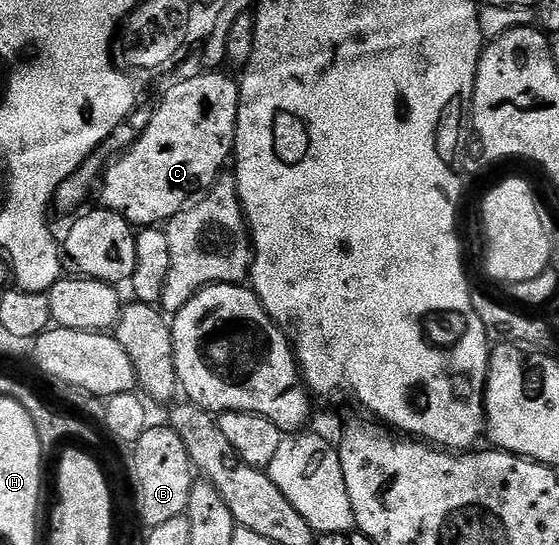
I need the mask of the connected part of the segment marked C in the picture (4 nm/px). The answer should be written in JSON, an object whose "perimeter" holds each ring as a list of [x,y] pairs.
{"perimeter":[[[223,71],[203,72],[207,73],[177,82],[164,95],[163,102],[151,109],[149,127],[145,127],[143,134],[103,170],[97,189],[98,204],[124,217],[132,227],[159,227],[170,221],[200,195],[214,189],[223,164],[232,160],[239,114],[239,81],[227,73],[219,73]]]}

